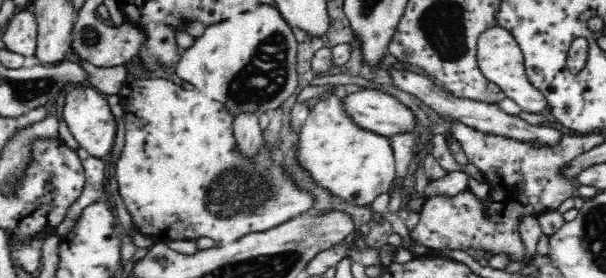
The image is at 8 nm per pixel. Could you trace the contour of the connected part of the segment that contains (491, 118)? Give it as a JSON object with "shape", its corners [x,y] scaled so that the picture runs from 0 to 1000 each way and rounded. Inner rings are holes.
{"shape":[[[647,237],[647,288],[653,313],[677,335],[690,353],[700,381],[716,399],[733,435],[754,432],[769,453],[782,460],[802,482],[845,496],[851,507],[868,514],[884,514],[894,525],[916,529],[929,486],[913,457],[894,457],[891,450],[875,450],[856,417],[837,410],[822,378],[784,363],[779,356],[756,353],[733,320],[724,317],[705,277],[695,273],[678,255],[653,252]]]}

